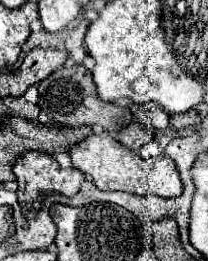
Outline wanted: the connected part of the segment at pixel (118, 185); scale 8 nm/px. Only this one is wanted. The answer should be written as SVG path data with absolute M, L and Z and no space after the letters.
M96 133L86 137L72 147L72 165L82 173L90 175L98 189L102 191L126 191L138 195L160 195L160 197L178 197L182 193L182 181L172 159L142 159L136 151L126 149L122 143L114 141L108 133Z

